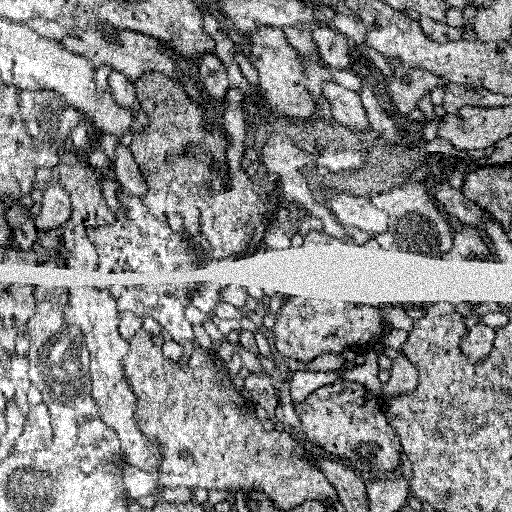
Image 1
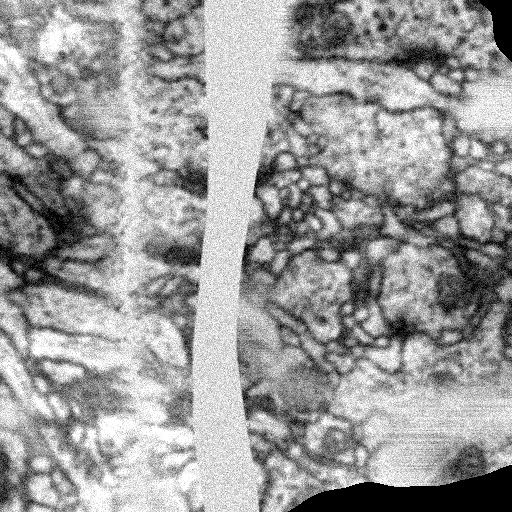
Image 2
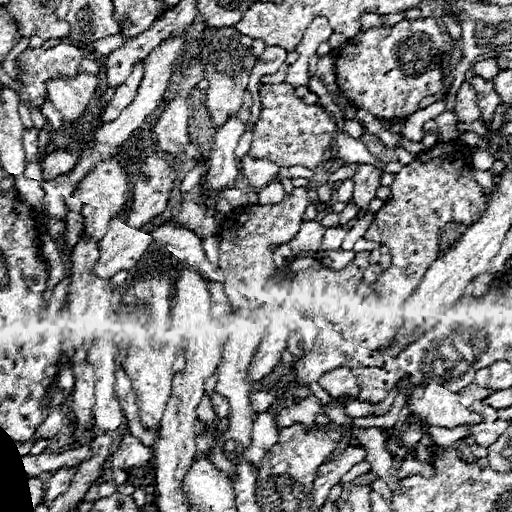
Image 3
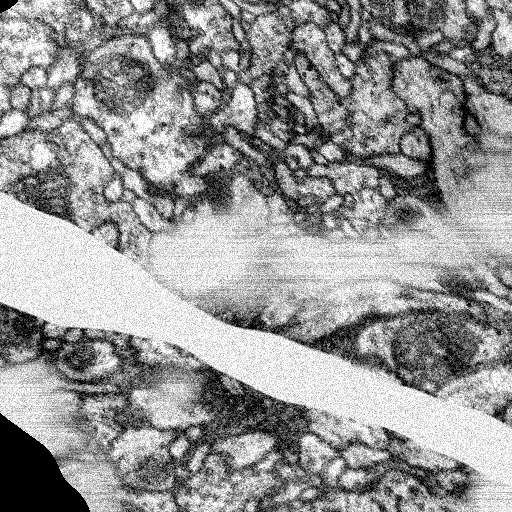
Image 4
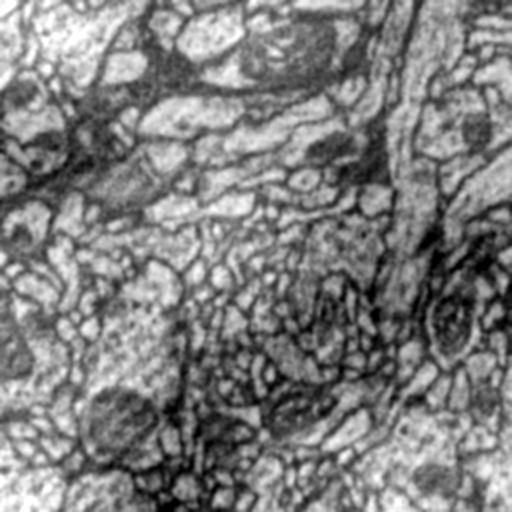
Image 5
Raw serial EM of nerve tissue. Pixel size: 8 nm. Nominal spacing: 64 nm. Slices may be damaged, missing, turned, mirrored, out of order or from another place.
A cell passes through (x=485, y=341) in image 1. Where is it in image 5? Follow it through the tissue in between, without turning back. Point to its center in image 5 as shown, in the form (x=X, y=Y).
(x=30, y=285)

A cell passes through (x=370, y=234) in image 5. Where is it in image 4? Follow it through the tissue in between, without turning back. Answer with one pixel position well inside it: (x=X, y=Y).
(x=370, y=120)

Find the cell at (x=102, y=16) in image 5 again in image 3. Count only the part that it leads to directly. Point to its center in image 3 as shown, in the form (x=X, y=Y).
(x=42, y=65)

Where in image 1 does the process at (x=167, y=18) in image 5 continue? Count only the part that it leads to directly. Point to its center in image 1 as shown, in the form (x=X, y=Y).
(x=334, y=49)

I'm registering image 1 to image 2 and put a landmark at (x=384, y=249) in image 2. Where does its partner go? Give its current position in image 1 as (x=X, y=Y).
(x=300, y=397)

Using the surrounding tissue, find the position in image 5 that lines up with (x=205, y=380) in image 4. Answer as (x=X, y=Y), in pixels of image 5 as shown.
(x=107, y=150)

